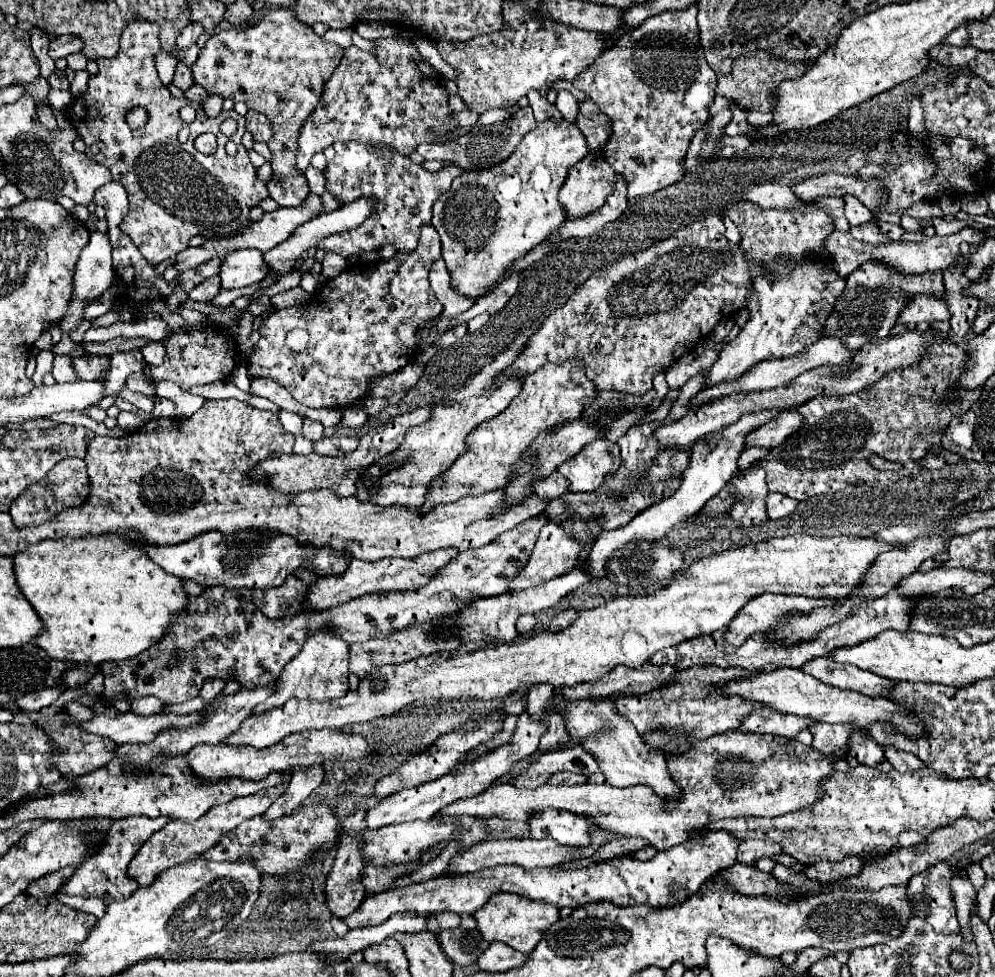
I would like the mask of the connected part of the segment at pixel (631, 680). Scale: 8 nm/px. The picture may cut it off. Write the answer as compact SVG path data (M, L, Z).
M643 664L637 670L627 666L617 666L615 670L607 672L603 678L595 682L575 684L571 688L557 688L555 692L561 694L567 702L577 702L583 698L609 698L615 694L645 694L659 686L669 686L674 681L676 669L667 664Z

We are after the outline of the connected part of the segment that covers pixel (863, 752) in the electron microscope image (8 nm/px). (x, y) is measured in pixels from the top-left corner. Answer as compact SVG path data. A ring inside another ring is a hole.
M855 728L851 732L849 756L853 756L859 764L871 766L871 768L877 768L885 760L881 746L877 742L873 742L871 738L867 738L867 732L861 728Z

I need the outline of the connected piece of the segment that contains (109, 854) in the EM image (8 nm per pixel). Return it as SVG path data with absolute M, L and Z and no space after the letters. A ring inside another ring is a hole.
M127 816L127 818L115 820L107 832L107 842L103 842L103 850L99 850L99 854L95 854L95 858L87 858L87 862L83 862L83 866L79 866L79 870L73 874L73 878L67 884L63 884L63 888L59 892L67 894L67 896L101 898L105 904L129 898L139 888L139 884L133 878L129 878L127 866L133 860L133 856L137 854L137 850L143 846L143 842L147 842L151 832L155 832L155 830L157 830L155 824L151 830L151 818Z

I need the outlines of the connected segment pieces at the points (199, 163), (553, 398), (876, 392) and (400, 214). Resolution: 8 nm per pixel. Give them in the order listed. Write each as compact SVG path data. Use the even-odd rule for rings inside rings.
M131 22L131 24L123 30L119 54L117 54L115 58L97 58L99 72L97 72L95 76L89 78L89 88L87 88L87 92L85 92L83 96L75 98L73 104L67 108L69 118L71 118L71 126L75 128L75 132L79 134L79 138L85 142L85 154L87 154L87 158L91 158L91 160L95 160L95 162L107 166L109 172L111 172L111 176L113 176L113 180L117 180L117 182L127 190L127 196L129 196L129 212L125 214L125 218L123 218L123 222L119 224L119 228L133 240L133 244L139 248L139 252L145 256L145 260L147 260L149 264L153 264L153 266L155 266L155 264L161 264L161 262L169 260L169 256L179 254L181 250L185 250L189 238L193 238L193 236L203 236L203 238L209 240L209 238L227 238L227 236L231 236L231 234L239 234L239 230L243 230L243 228L247 226L247 222L249 222L249 210L251 210L253 206L257 206L263 198L269 196L269 194L267 194L267 186L257 178L257 168L249 162L249 154L247 154L245 146L241 144L241 138L243 138L243 134L245 134L245 118L243 118L243 116L239 116L235 110L229 110L229 112L223 110L217 118L209 118L209 116L205 116L205 112L201 110L201 106L193 106L193 108L197 108L197 116L195 116L193 122L185 122L185 120L179 116L179 110L181 110L183 106L189 106L191 102L185 100L185 98L175 98L175 96L167 90L167 86L163 86L163 82L159 80L157 70L155 70L155 54L157 54L159 48L161 48L161 46L159 46L157 34L159 34L159 26L155 26L155 22ZM137 106L143 106L143 108L147 110L149 120L147 120L147 124L145 124L143 128L131 130L129 124L125 122L125 114L127 114L129 110L137 108ZM225 118L235 118L237 124L239 124L237 134L235 134L235 140L231 140L229 136L221 134L221 130L219 130L219 124L221 124ZM203 132L211 132L211 134L215 134L217 140L219 140L219 146L217 146L217 150L215 150L211 156L201 154L201 152L193 146L195 138L197 138L199 134L203 134Z
M569 360L563 364L549 362L535 374L529 374L521 394L513 398L511 406L507 406L503 414L483 422L483 426L477 426L467 436L467 452L443 472L443 478L455 478L445 482L447 486L443 488L443 494L447 494L447 500L459 500L463 496L477 496L485 490L503 488L509 474L519 474L531 466L527 460L521 460L521 454L527 450L527 446L557 422L571 422L579 418L583 406L595 398L595 392L597 388L583 374L583 362L579 360Z
M949 340L943 342L941 346L931 346L927 350L927 358L921 358L917 364L907 366L907 368L897 368L887 372L883 378L877 382L865 386L863 390L855 394L843 394L843 396L815 396L803 406L797 406L795 410L805 416L803 426L799 432L787 438L785 444L769 450L769 454L755 462L765 468L767 472L767 486L769 492L779 492L785 494L797 502L803 502L811 496L817 494L829 494L837 490L845 490L847 486L857 486L859 482L863 484L877 484L879 472L869 464L867 458L873 454L889 462L901 462L907 458L923 458L927 454L927 448L931 444L939 444L945 428L949 426L953 416L965 414L975 398L979 398L979 390L967 390L959 402L939 402L947 390L955 390L955 382L959 380L959 370L963 370L963 344L955 346Z
M333 142L335 148L335 158L327 164L325 168L325 190L343 206L347 202L355 202L355 198L375 198L375 214L371 214L371 218L367 218L367 222L363 222L363 226L357 226L355 230L347 230L343 234L333 234L331 238L323 238L323 242L319 242L319 250L325 252L335 252L341 254L343 258L351 256L351 254L361 254L361 252L369 252L369 250L379 250L385 244L393 244L395 250L399 252L411 252L417 248L417 240L421 234L421 226L423 224L431 224L431 208L435 204L435 200L439 198L439 194L445 194L451 188L451 182L463 174L463 170L455 164L447 164L441 172L427 172L423 166L413 164L407 156L395 154L395 150L391 150L391 146L367 146L363 142Z

